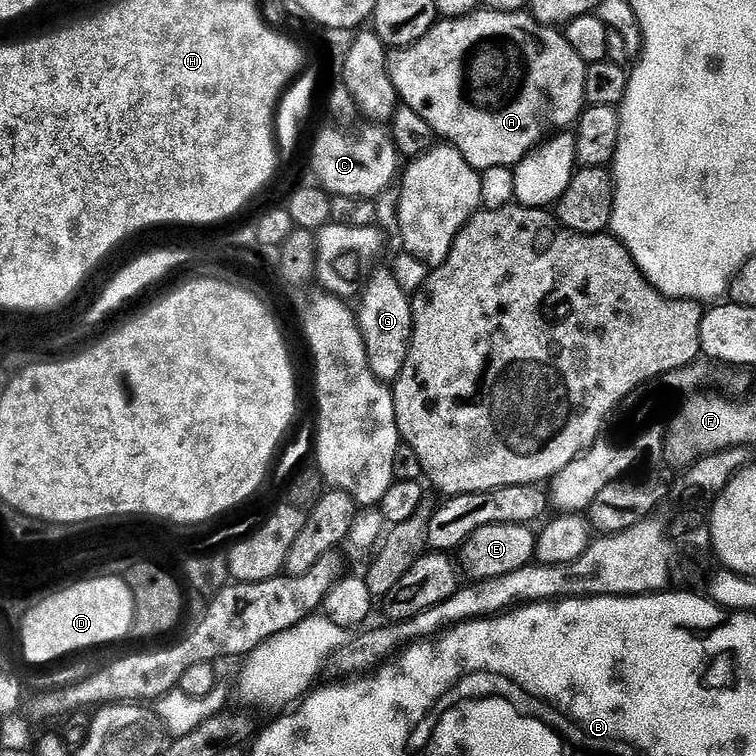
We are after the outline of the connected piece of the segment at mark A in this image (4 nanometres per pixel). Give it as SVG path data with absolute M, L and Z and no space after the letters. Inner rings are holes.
M480 10L462 20L441 19L425 40L420 41L419 44L412 44L409 48L392 48L387 53L387 57L388 73L392 76L397 97L402 101L402 104L409 107L410 110L414 110L415 114L422 118L422 121L432 127L433 132L441 141L457 148L462 154L462 158L466 158L469 166L477 170L485 170L484 168L511 169L549 134L555 133L557 130L571 129L579 121L581 113L586 108L586 78L589 65L585 64L584 59L578 54L578 50L574 50L574 46L570 46L568 37L563 31L542 26L527 11Z

